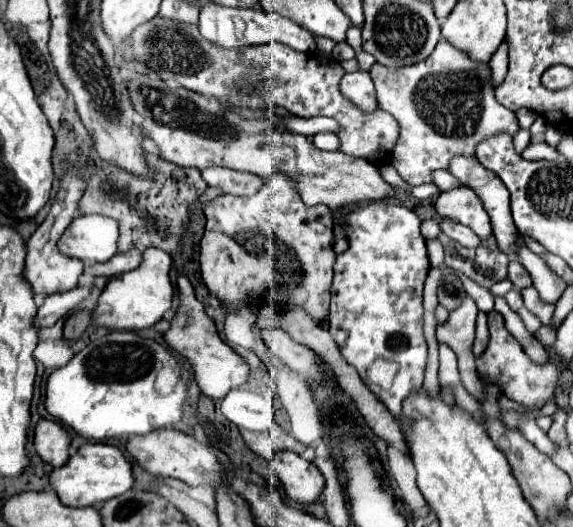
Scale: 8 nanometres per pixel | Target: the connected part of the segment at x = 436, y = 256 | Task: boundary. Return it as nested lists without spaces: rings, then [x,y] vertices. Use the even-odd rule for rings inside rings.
[[[437,239],[427,241],[427,249],[429,249],[429,261],[431,267],[439,267],[443,263],[443,247]]]

